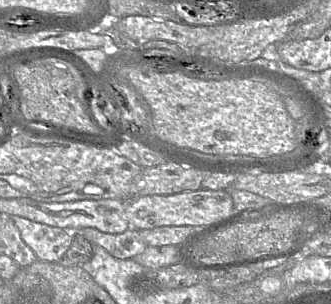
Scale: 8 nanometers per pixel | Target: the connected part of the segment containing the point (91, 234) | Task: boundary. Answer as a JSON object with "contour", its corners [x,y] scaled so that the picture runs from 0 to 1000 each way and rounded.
{"contour":[[[257,750],[224,766],[245,766],[275,803],[311,813],[353,852],[396,852],[444,816],[414,753],[387,753],[366,770],[326,770],[287,750]]]}

